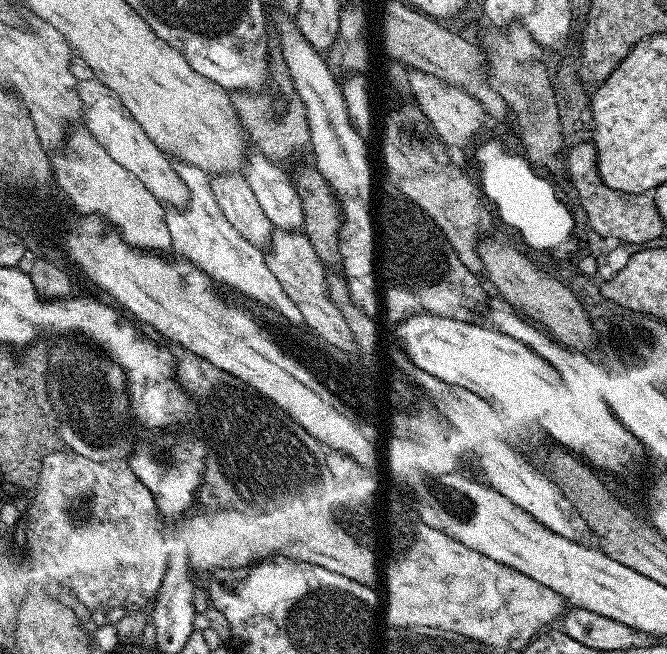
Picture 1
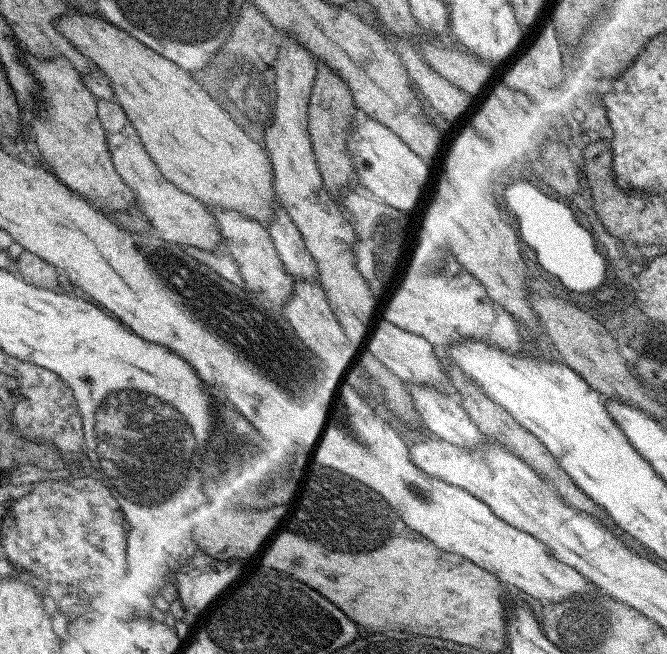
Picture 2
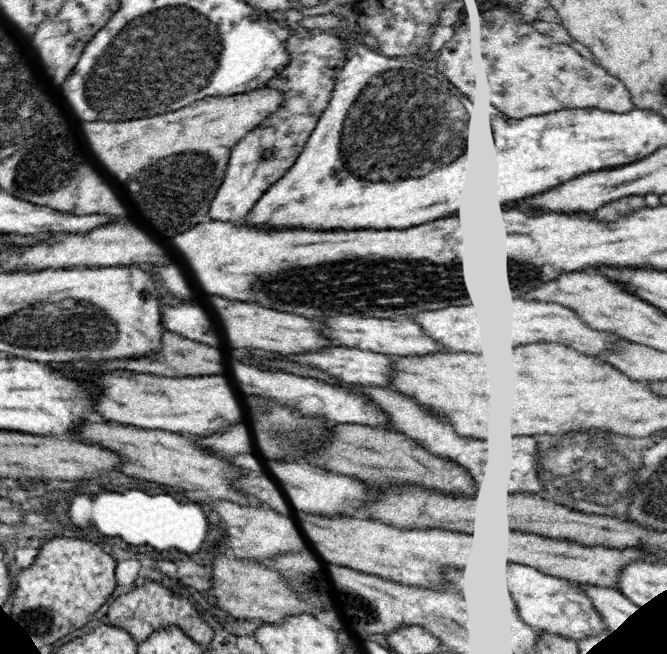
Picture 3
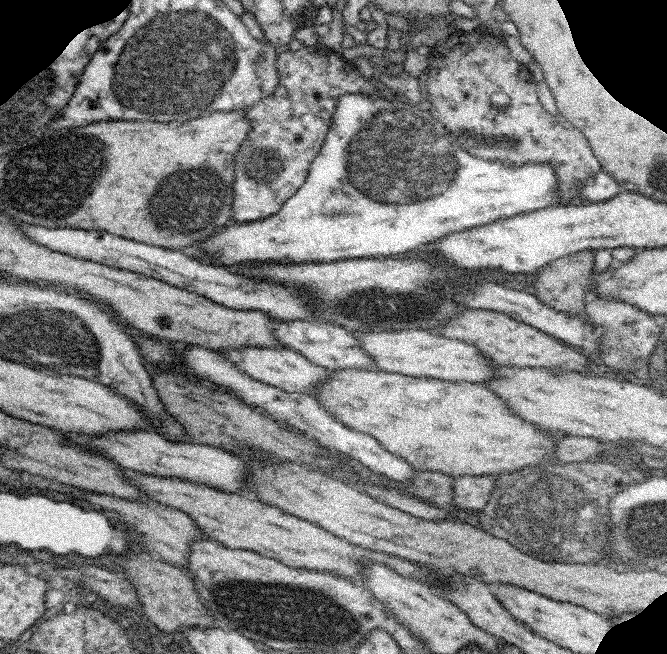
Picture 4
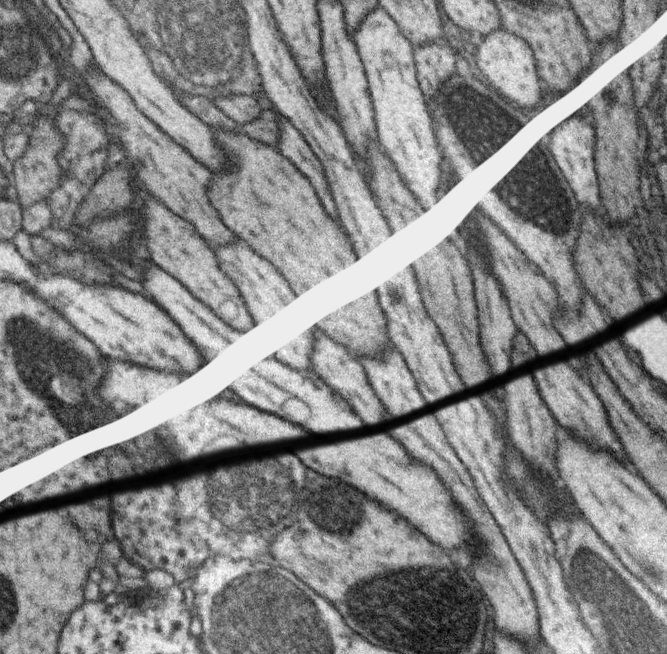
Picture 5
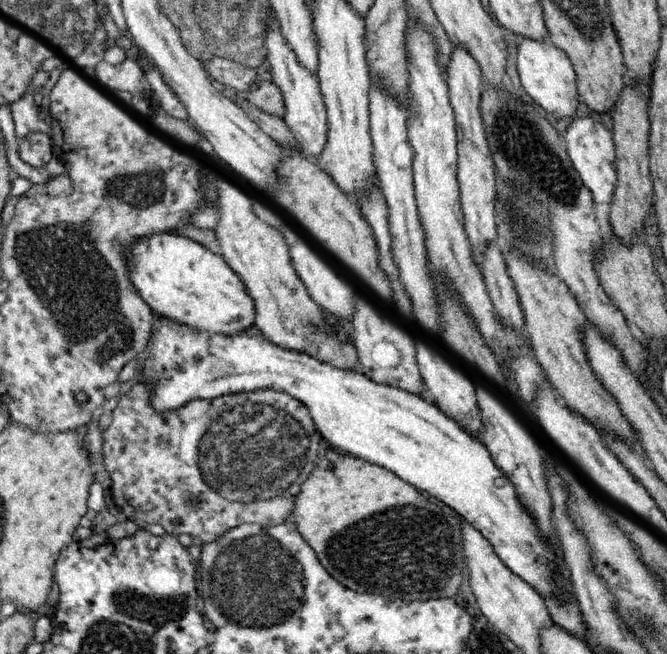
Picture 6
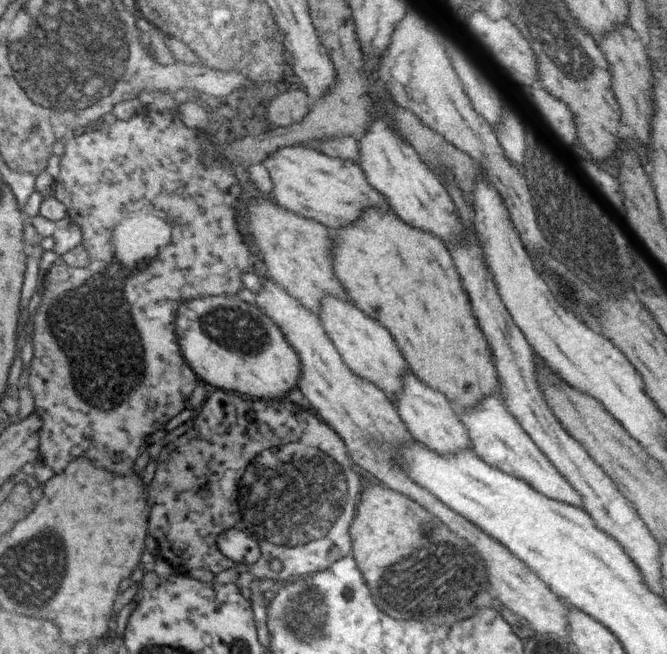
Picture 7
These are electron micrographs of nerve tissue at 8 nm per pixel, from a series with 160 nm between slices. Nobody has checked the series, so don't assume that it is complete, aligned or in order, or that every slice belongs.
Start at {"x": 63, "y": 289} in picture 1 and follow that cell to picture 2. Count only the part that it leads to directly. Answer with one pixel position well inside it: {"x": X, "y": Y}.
{"x": 32, "y": 268}

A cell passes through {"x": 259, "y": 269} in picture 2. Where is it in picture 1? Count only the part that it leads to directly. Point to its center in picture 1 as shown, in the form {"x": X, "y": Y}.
{"x": 239, "y": 207}

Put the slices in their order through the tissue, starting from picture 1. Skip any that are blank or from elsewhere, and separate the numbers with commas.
1, 2, 3, 4, 5, 6, 7

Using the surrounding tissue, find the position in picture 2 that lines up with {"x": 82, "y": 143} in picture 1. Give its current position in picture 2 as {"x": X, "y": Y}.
{"x": 71, "y": 146}

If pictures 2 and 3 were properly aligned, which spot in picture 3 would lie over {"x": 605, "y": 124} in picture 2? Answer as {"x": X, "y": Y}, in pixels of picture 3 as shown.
{"x": 222, "y": 649}

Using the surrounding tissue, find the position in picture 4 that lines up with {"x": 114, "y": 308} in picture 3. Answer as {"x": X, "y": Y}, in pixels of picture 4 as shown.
{"x": 91, "y": 323}

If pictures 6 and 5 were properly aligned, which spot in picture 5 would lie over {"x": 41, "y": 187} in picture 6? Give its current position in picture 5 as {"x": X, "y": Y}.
{"x": 17, "y": 259}

